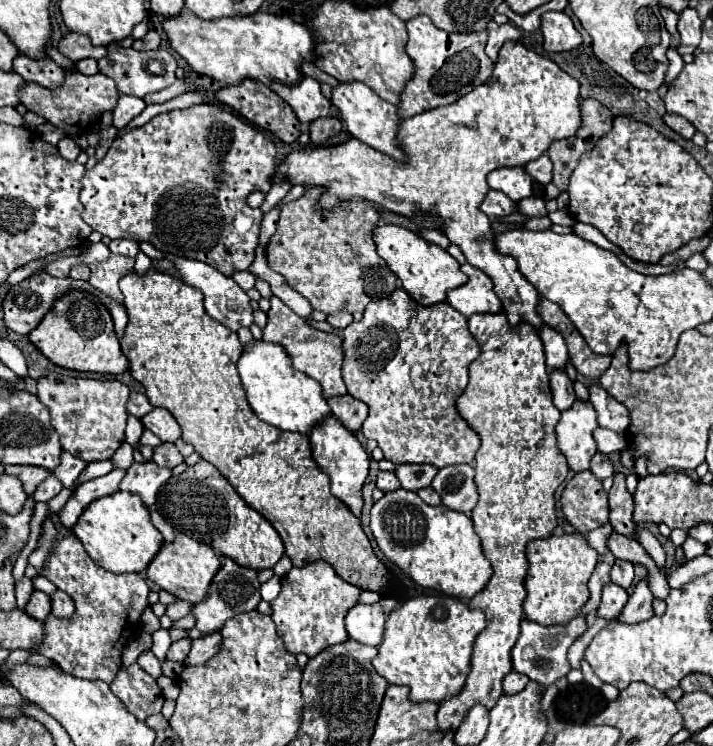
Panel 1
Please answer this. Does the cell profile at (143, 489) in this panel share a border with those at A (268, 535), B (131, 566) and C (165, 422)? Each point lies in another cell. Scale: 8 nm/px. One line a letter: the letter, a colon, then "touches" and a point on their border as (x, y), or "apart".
A: touches (158, 490)
B: touches (137, 494)
C: apart

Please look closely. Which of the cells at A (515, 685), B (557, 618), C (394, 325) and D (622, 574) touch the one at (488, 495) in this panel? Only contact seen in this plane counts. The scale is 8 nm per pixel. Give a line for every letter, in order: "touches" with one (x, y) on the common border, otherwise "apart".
A: touches (503, 679)
B: touches (527, 570)
C: touches (465, 388)
D: apart

